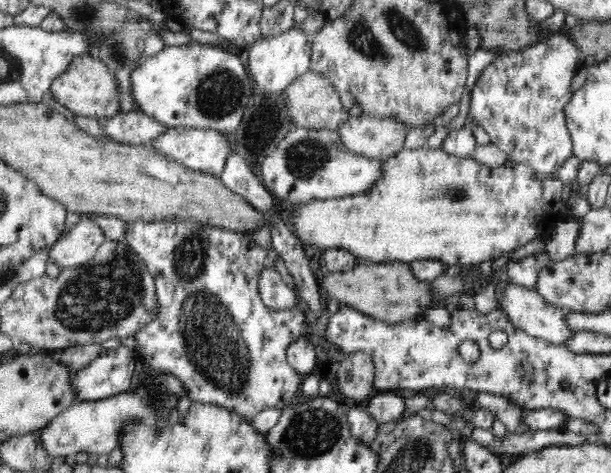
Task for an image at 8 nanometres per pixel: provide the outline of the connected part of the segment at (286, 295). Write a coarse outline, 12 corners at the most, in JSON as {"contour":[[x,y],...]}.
{"contour":[[274,265],[259,272],[258,289],[264,303],[275,310],[300,300],[295,288]]}

